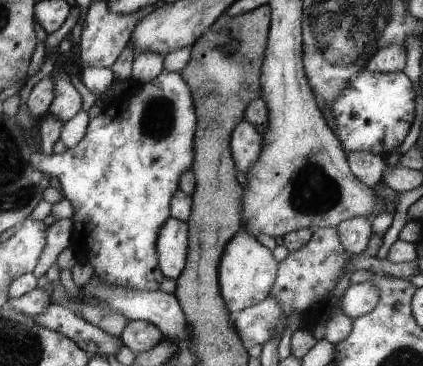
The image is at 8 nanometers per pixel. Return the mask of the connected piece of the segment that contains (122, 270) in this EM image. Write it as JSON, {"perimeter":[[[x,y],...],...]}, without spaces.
{"perimeter":[[[161,70],[155,79],[152,79],[146,84],[145,91],[139,91],[137,94],[128,94],[118,102],[111,102],[104,105],[102,111],[92,119],[88,120],[86,131],[83,138],[78,141],[75,147],[65,149],[60,154],[51,154],[50,156],[43,155],[39,150],[33,150],[30,153],[29,165],[38,172],[49,174],[57,177],[59,185],[62,189],[62,195],[69,200],[73,206],[73,215],[70,217],[72,221],[72,235],[70,244],[76,251],[77,259],[82,259],[83,263],[89,263],[93,266],[92,275],[95,278],[103,280],[105,283],[113,286],[124,287],[130,290],[158,290],[159,282],[163,277],[158,268],[156,256],[156,237],[163,222],[170,216],[169,204],[170,199],[178,189],[178,179],[184,171],[187,171],[192,166],[194,158],[193,138],[196,130],[196,115],[189,93],[189,88],[179,72],[167,72]]]}

